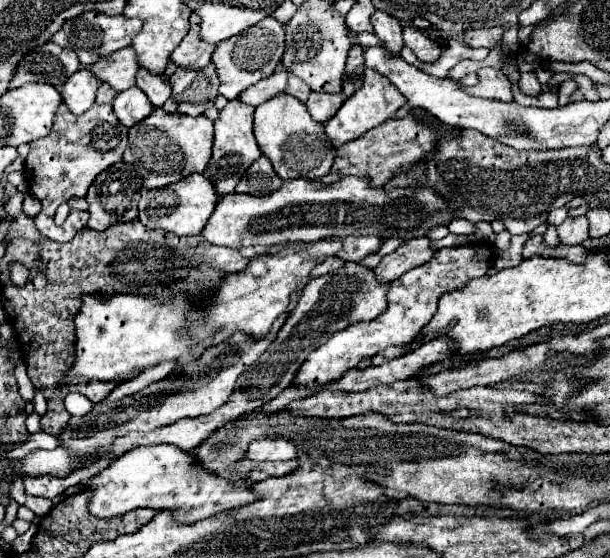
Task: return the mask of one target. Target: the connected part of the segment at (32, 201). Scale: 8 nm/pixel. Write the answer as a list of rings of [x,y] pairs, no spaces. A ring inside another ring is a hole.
[[[27,195],[27,197],[25,197],[25,203],[23,203],[23,213],[25,213],[27,217],[35,217],[39,211],[41,211],[39,199],[33,197],[33,195]]]

